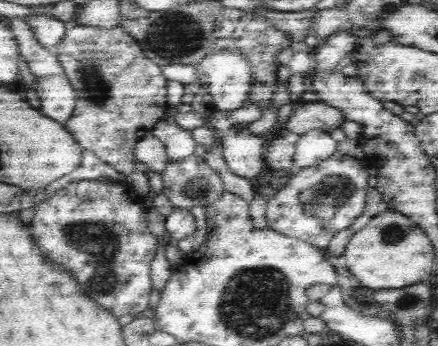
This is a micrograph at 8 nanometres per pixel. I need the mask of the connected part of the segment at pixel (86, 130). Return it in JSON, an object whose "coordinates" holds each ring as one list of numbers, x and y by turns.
{"coordinates":[[77,24,68,29,56,50,58,61,76,94,76,103,66,129,74,136,81,150,89,150,99,160,113,165,126,177,135,172,134,148,136,142,159,120,165,118,168,107,165,88,167,77,154,60,143,53,139,41,120,25,113,28,93,28]]}

